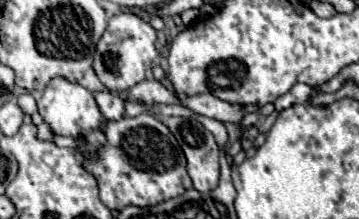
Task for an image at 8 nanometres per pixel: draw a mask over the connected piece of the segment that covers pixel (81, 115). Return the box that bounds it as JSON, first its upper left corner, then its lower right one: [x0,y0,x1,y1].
[38,77,106,153]

